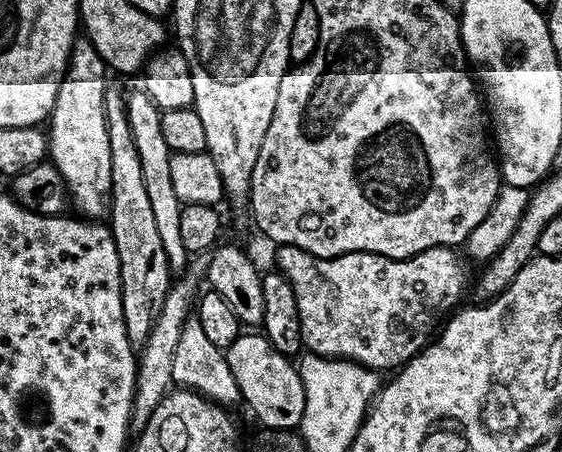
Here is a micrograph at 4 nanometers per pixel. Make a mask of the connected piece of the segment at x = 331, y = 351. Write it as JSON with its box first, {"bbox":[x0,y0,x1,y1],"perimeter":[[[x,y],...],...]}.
{"bbox":[276,246,466,372],"perimeter":[[[278,246],[276,252],[276,268],[286,277],[288,284],[292,284],[292,292],[296,292],[303,347],[321,358],[357,362],[367,370],[394,372],[415,358],[431,341],[443,319],[459,305],[457,302],[466,286],[466,270],[458,259],[459,251],[448,246],[433,246],[410,258],[399,259],[363,250],[335,258],[321,258],[295,246]]]}

